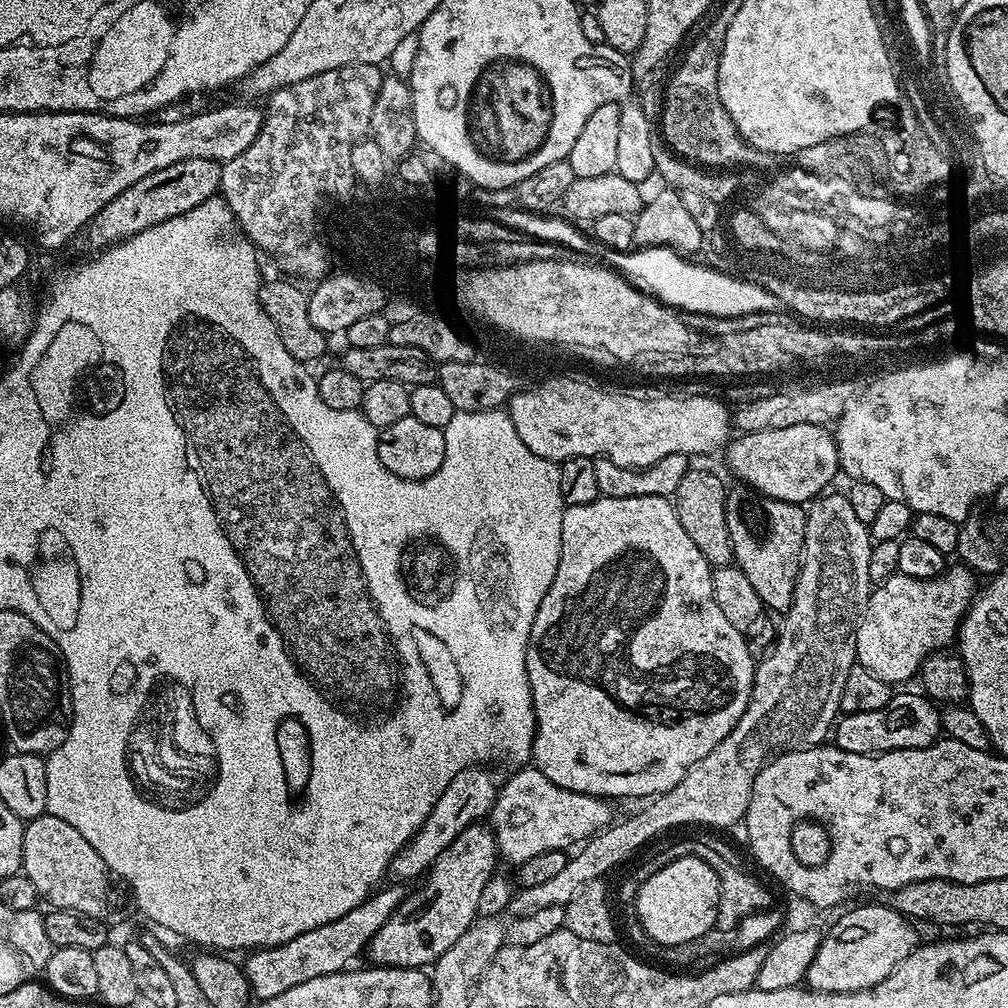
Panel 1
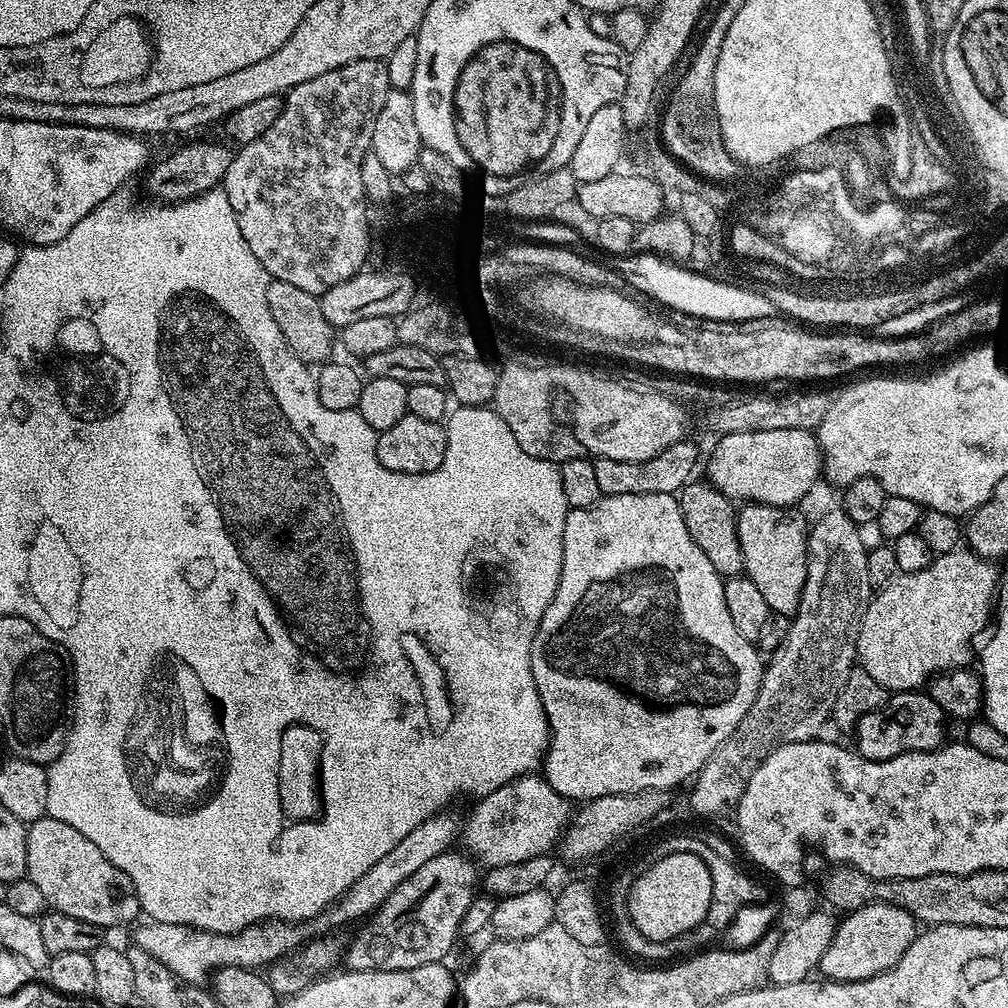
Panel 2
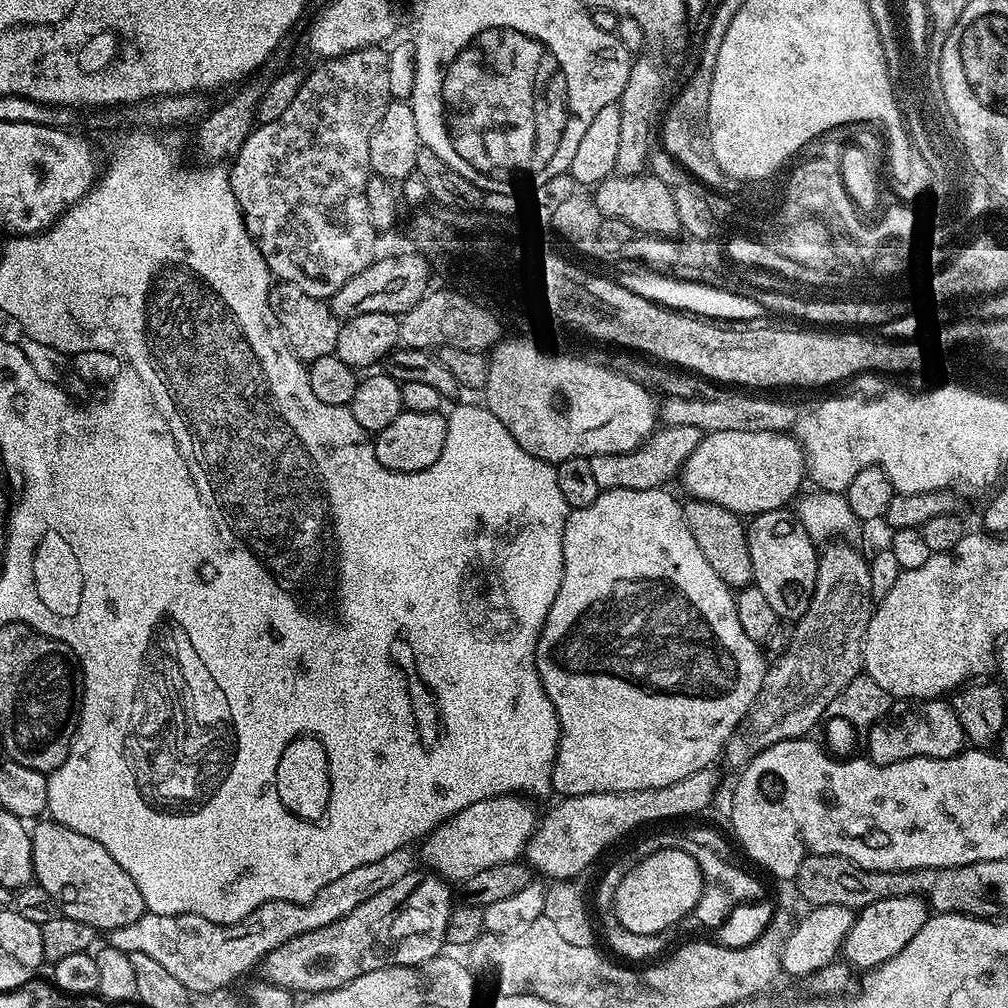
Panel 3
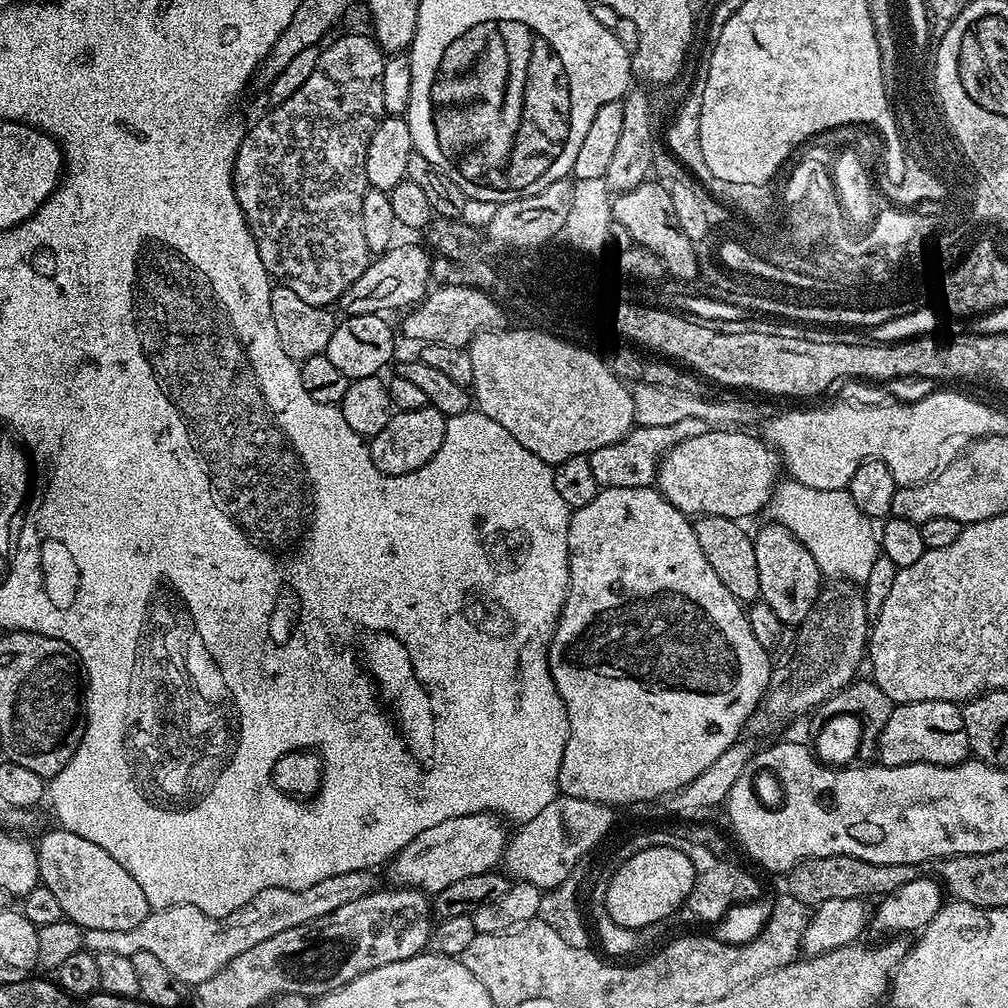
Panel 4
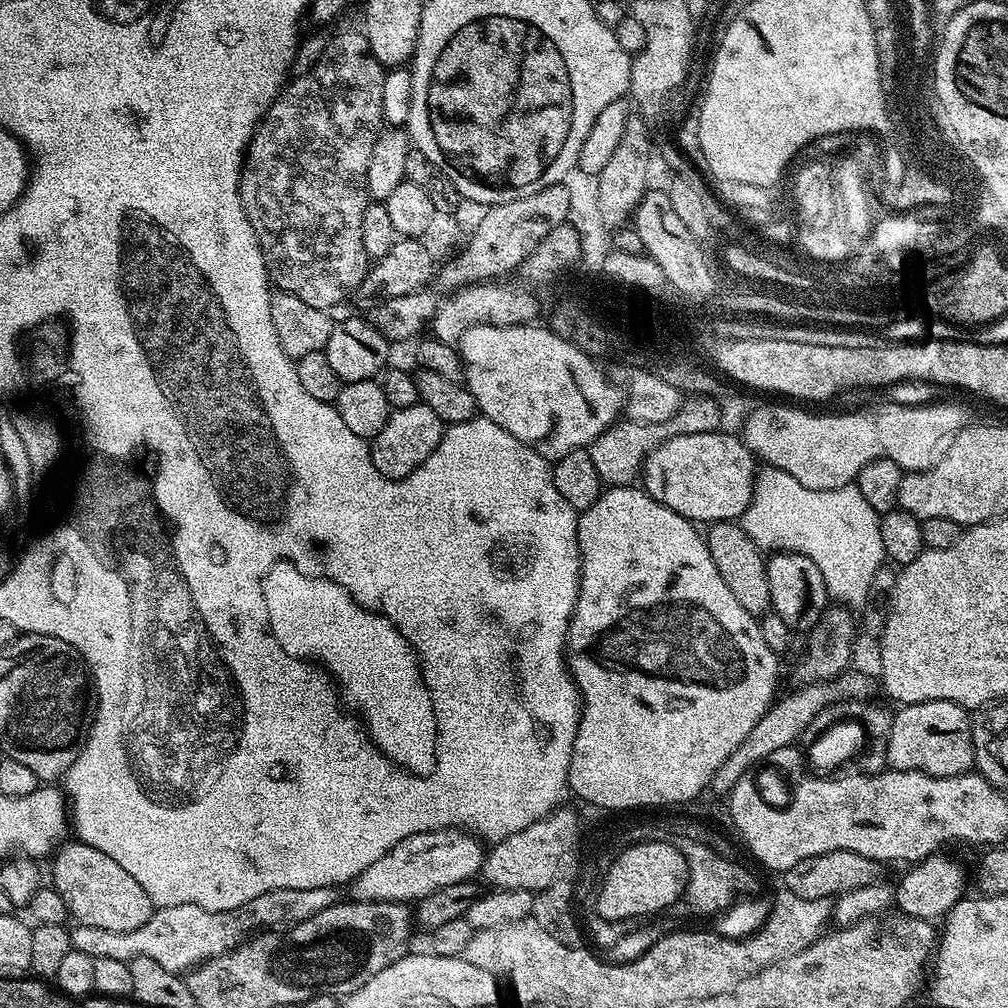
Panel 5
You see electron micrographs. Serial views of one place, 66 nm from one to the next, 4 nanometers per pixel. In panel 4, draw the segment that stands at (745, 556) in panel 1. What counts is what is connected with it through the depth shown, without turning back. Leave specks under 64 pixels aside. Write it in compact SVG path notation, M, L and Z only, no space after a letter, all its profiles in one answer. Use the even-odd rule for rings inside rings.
M768 522L760 533L755 533L754 558L758 562L760 600L778 614L784 625L799 626L806 614L814 610L814 602L820 597L822 573L818 562L814 562L814 554L810 554L786 526Z

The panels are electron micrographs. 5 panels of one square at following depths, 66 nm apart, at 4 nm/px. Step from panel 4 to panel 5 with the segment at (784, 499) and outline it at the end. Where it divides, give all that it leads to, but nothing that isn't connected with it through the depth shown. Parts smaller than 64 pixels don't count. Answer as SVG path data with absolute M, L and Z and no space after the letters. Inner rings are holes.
M761 467L752 488L752 503L742 515L742 527L762 550L772 548L776 552L797 552L810 558L810 562L818 566L822 582L826 582L829 597L837 605L849 610L863 608L870 594L870 582L874 582L874 570L882 567L886 560L880 533L880 516L866 503L866 498L862 498L855 483L834 490L810 490L802 486L798 478L782 470Z

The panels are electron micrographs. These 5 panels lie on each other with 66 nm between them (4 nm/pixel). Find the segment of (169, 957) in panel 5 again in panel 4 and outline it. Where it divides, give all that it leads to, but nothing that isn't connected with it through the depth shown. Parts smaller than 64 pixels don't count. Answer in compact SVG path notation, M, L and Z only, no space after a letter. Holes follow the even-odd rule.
M371 871L347 872L346 874L334 874L330 878L322 878L309 888L302 890L290 890L289 888L267 888L262 890L246 906L242 906L237 912L231 912L228 916L207 916L202 914L194 906L179 904L169 908L158 908L149 911L148 917L134 930L90 930L84 929L84 948L87 951L97 953L122 954L128 957L139 952L155 954L179 980L189 986L199 986L206 982L206 978L214 978L222 966L226 966L238 954L246 954L250 946L258 946L258 942L266 942L266 938L274 938L274 934L282 934L282 930L290 930L294 926L302 926L306 922L314 922L314 918L322 918L322 914L330 914L330 910L338 910L338 906L346 906L346 902L354 902L354 898L362 898L367 892L377 887L376 880Z

